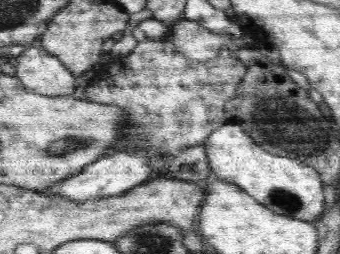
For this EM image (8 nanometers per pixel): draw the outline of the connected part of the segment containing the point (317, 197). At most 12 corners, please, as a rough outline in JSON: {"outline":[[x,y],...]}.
{"outline":[[236,123],[205,137],[209,169],[279,215],[316,223],[312,166],[264,151]]}

